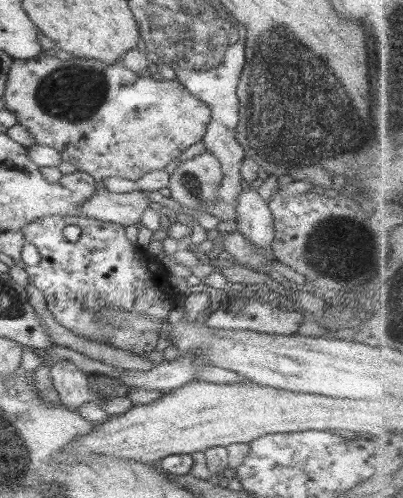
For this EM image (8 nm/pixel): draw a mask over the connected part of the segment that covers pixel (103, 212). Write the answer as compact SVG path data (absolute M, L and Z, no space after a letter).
M99 185L94 196L80 205L78 216L115 222L123 227L139 226L143 213L151 207L153 204L140 191L112 193Z

